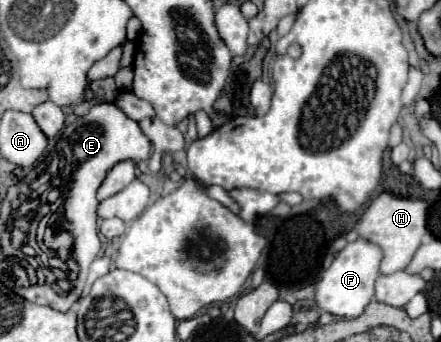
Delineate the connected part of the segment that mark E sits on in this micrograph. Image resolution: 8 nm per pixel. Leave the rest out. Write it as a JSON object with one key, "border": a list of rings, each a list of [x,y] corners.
{"border":[[[104,101],[98,105],[92,105],[92,109],[78,117],[74,123],[66,125],[64,131],[60,131],[60,137],[54,145],[54,149],[34,167],[34,171],[28,175],[28,181],[38,177],[42,171],[50,169],[52,165],[62,165],[62,173],[66,173],[66,199],[64,199],[64,211],[60,225],[64,227],[66,233],[74,237],[72,243],[72,259],[80,267],[78,275],[78,287],[74,287],[68,293],[54,293],[50,285],[30,285],[24,289],[16,289],[16,293],[36,305],[46,305],[56,311],[68,311],[82,295],[82,279],[88,273],[90,263],[96,259],[100,251],[100,239],[98,239],[98,217],[96,217],[96,189],[104,181],[108,169],[116,165],[116,161],[132,159],[132,161],[142,161],[148,159],[152,153],[152,143],[150,139],[142,133],[140,125],[130,119],[116,103]]]}

